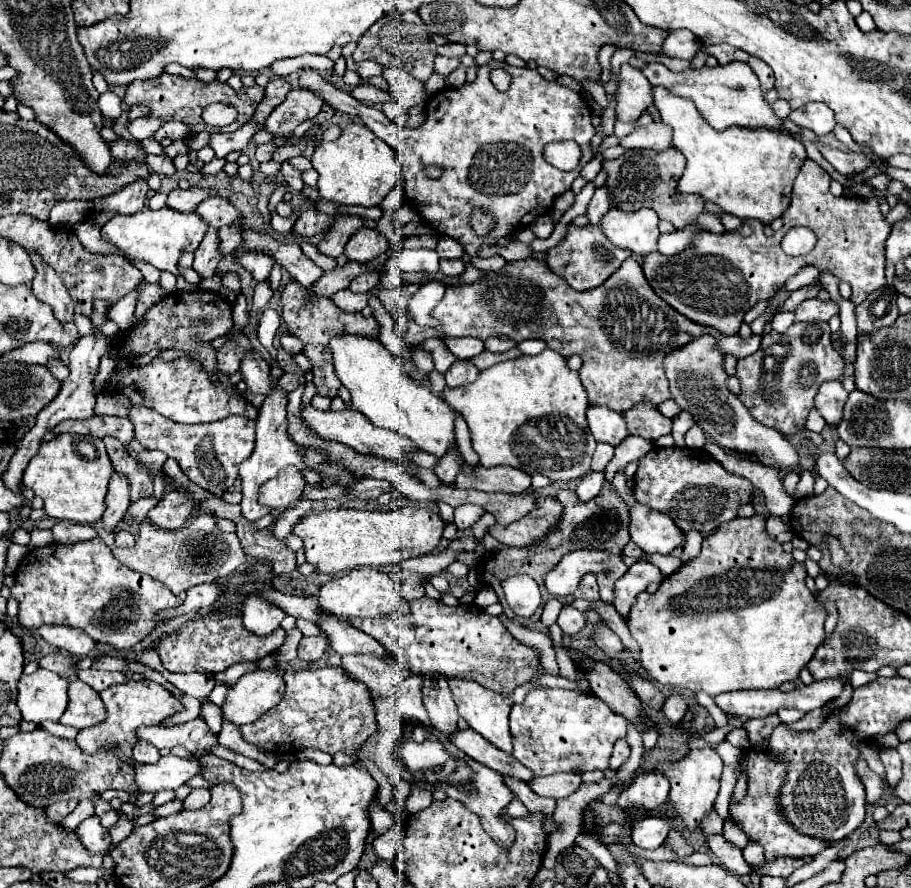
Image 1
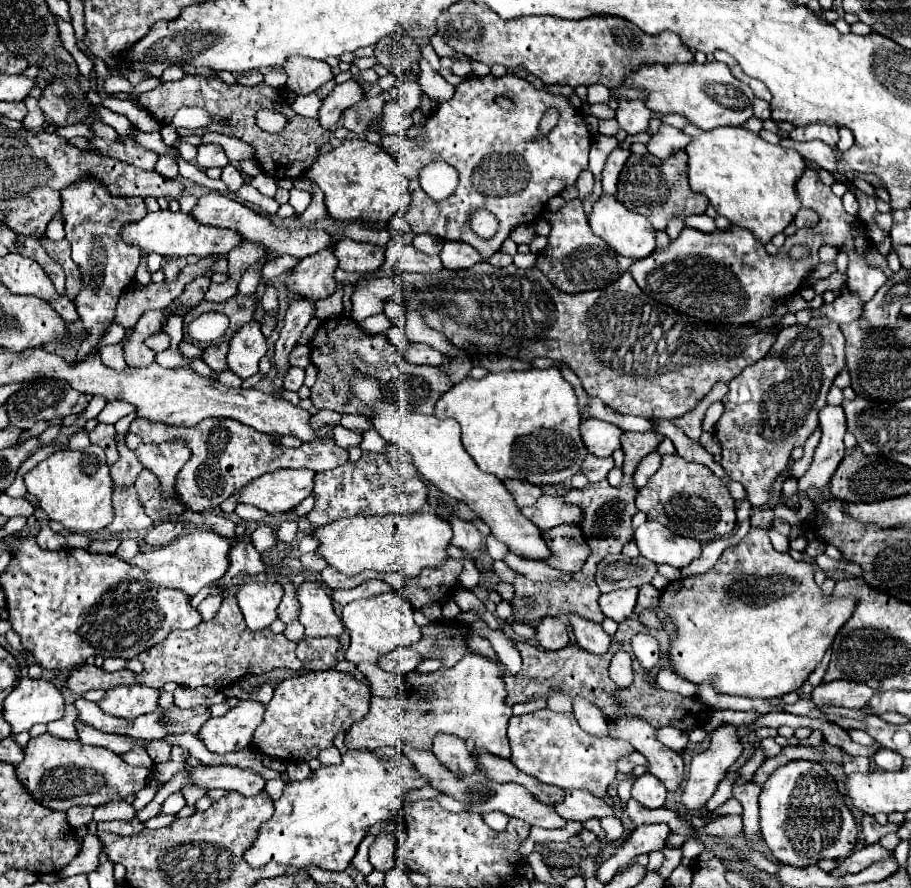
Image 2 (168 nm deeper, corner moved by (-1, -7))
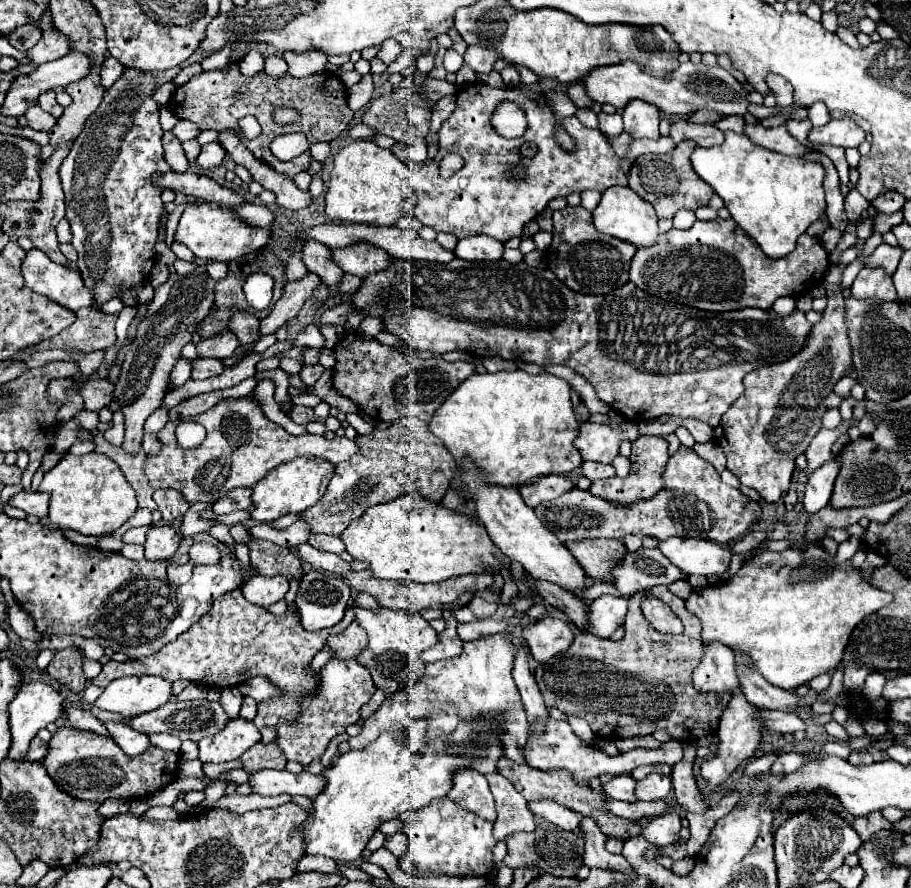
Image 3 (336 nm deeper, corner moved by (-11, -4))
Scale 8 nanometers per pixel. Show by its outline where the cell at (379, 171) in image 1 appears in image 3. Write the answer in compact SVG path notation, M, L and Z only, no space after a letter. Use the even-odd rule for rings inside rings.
M370 140L352 142L336 154L324 198L326 216L346 224L394 226L398 218L412 212L416 206L416 194L408 180L408 164L400 162L390 150L384 150Z

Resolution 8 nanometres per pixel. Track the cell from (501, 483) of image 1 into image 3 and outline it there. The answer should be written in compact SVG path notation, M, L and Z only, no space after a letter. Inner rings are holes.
M544 476L538 478L532 484L524 484L518 488L518 492L522 494L526 506L536 508L540 502L548 502L558 498L560 494L568 492L570 488L574 488L576 484L568 478L568 476Z

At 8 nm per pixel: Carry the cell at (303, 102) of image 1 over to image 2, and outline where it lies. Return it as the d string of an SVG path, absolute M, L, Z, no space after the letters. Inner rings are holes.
M290 57L284 65L284 71L288 75L286 85L294 89L296 95L314 93L318 91L322 83L334 77L326 61L314 61L314 59L304 59L304 57Z

